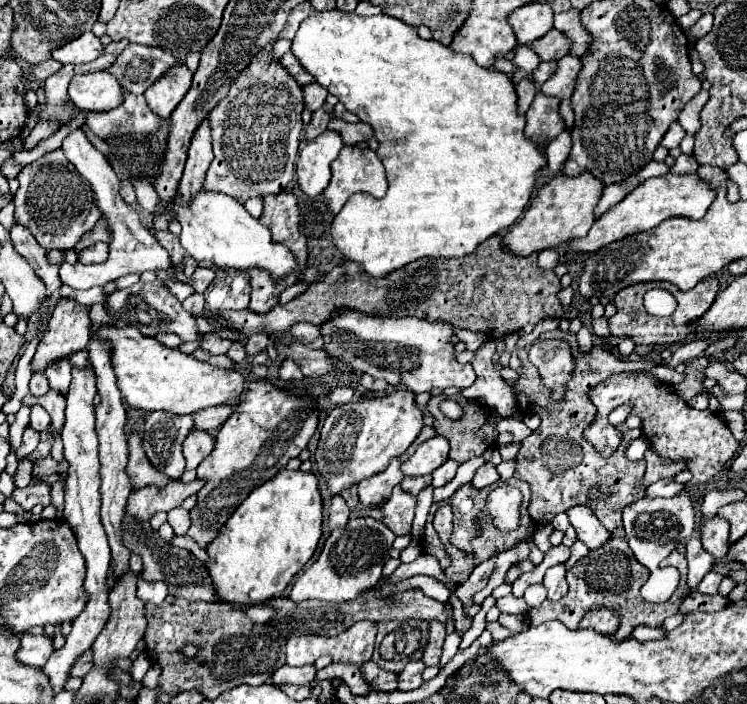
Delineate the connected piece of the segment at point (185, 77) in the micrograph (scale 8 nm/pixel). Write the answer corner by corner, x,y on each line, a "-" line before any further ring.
182,64
182,68
174,68
170,76
158,80
158,84
152,84
144,96
154,114
168,120
178,102
186,96
188,88
192,84
192,72

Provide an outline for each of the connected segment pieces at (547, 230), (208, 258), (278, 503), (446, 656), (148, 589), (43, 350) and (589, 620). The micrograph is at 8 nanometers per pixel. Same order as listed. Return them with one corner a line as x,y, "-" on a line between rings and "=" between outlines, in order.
558,176
550,180
548,186
540,188
536,200
526,210
524,218
516,222
510,232
504,236
502,246
514,256
530,256
534,252
542,252
548,248
556,248
574,238
582,238
588,234
594,224
594,204
598,204
598,196
602,194
602,184
594,180
594,176
=
200,190
190,204
182,204
180,196
176,194
172,210
174,210
174,218
182,226
180,242
184,250
194,260
200,262
200,266
214,264
214,266
230,266
236,270
258,266
258,268
266,268
272,276
286,276
298,266
290,256
290,250
282,244
272,244
270,230
258,224
258,220
252,218
238,200
226,194
=
282,470
270,482
258,486
222,526
212,544
206,546
208,574
214,586
214,594
224,604
264,604
270,598
282,596
290,580
304,568
304,564
316,552
322,536
322,498
318,492
318,478
310,472
=
453,631
450,635
446,636
443,644
443,652
440,660
440,666
446,665
458,652
461,636
=
140,578
137,582
137,596
145,603
161,603
168,596
168,588
162,582
146,582
=
62,298
56,304
32,360
34,372
44,372
48,364
60,358
68,358
72,352
86,348
92,330
88,312
90,306
82,306
72,298
=
612,608
590,610
580,622
580,628
594,628
596,632
602,634
614,634
618,626
620,626
620,614

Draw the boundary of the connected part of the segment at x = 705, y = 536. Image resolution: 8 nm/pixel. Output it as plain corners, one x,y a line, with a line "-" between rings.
714,516
714,518
700,518
700,540
702,540
702,546
714,556
714,560
722,560
726,554
728,554
728,534
730,534
730,524
720,518
720,516

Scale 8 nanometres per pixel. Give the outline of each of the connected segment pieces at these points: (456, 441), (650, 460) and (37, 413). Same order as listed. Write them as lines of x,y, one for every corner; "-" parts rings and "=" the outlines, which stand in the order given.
432,396
430,402
428,402
428,410
434,416
434,430
436,430
436,434
444,436
450,442
450,458
452,460
462,464
462,462
470,460
472,456
482,456
486,448
496,446
496,438
498,438
496,422
502,420
502,416
494,408
488,408
486,404
480,404
476,400
466,400
466,414
464,414
464,418
458,420
458,422
452,422
438,408
438,404
444,402
444,400
446,400
446,396
=
652,448
646,450
644,460
646,460
646,464
648,464
648,468
646,468
646,478
644,478
644,484
646,484
646,486
650,486
652,482
656,482
656,480
660,480
660,478
676,476
678,472
682,472
682,470
686,468
686,462
684,462
684,460
682,460
682,462
678,460
678,464
676,464
676,460
674,460
674,462
670,460
670,462
666,464
660,454
652,452
=
33,406
30,413
29,425
37,432
44,431
51,423
51,418
42,406

